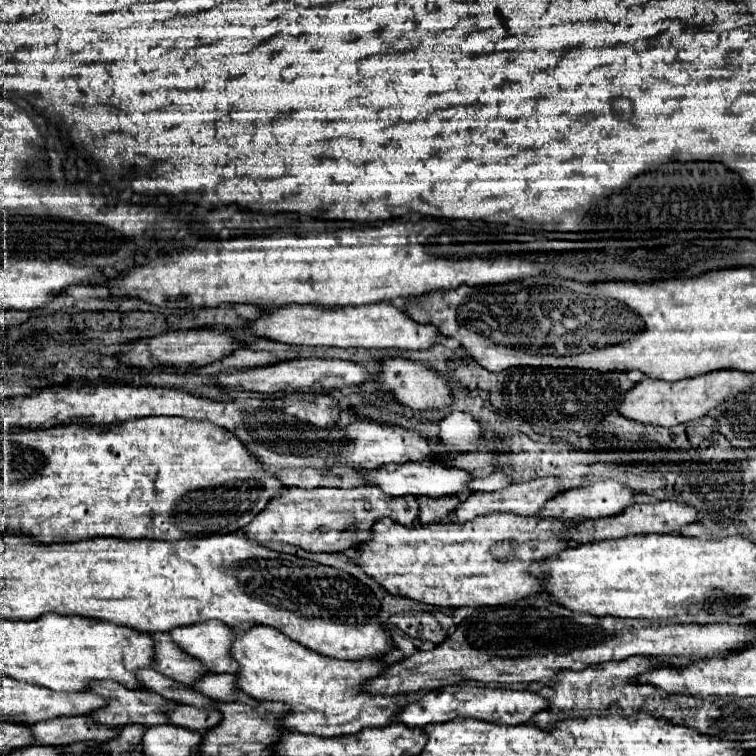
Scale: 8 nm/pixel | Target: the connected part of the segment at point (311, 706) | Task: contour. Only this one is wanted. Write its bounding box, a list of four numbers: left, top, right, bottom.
[231,627,407,735]

